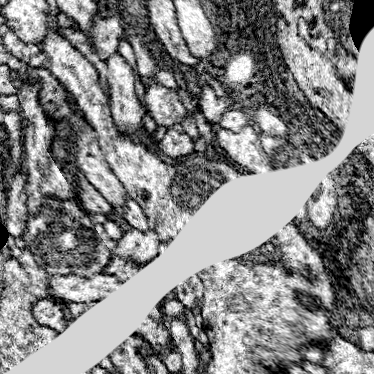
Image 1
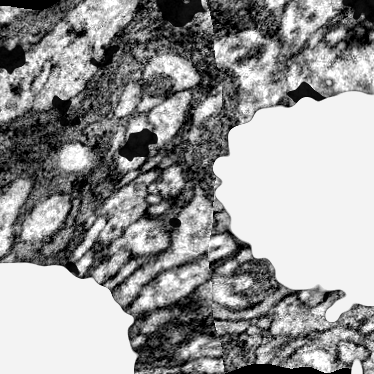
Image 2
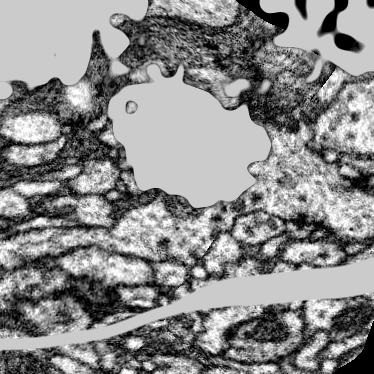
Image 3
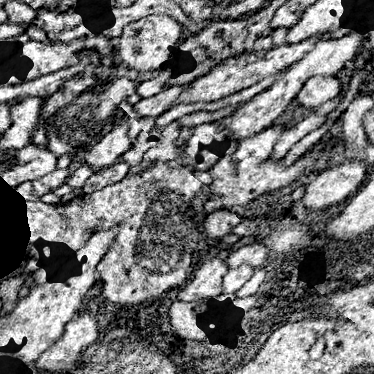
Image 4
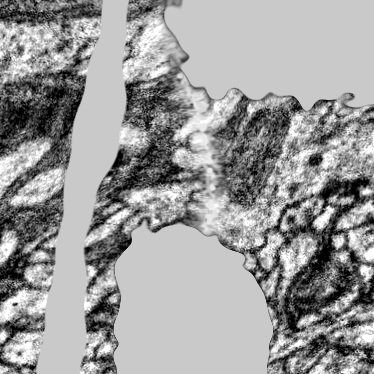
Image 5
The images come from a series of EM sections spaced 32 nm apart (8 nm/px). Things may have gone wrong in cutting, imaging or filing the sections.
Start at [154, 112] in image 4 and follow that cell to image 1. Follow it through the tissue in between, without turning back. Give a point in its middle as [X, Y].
[136, 217]

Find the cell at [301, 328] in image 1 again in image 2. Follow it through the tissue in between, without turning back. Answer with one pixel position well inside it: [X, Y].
[240, 100]

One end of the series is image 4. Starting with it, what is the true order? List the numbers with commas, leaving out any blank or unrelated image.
4, 5, 2, 3, 1

